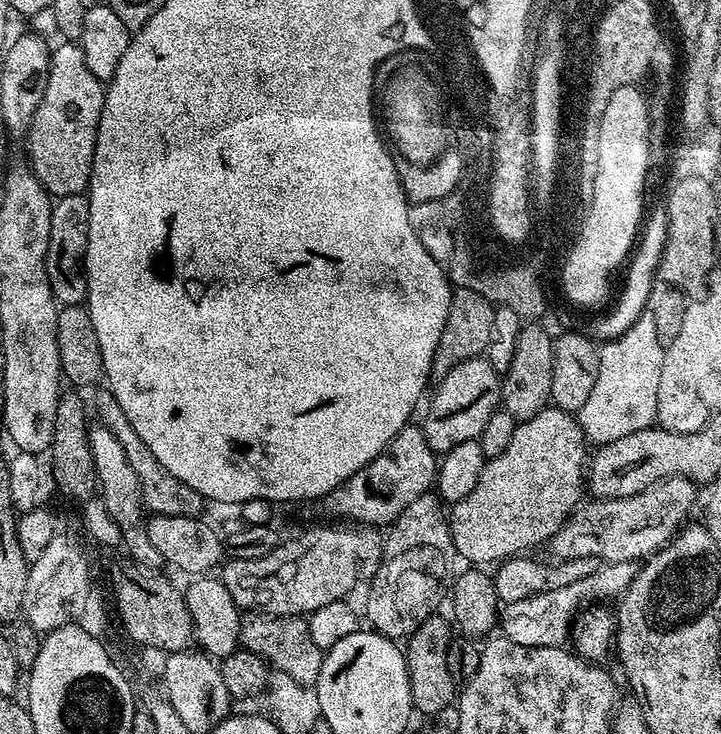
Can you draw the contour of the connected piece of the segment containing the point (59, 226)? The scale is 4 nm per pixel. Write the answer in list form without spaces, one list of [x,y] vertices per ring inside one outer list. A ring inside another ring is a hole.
[[[87,195],[61,196],[52,205],[50,238],[46,254],[48,281],[57,305],[83,305],[88,298],[88,276],[84,273],[84,255],[90,230],[90,206]]]

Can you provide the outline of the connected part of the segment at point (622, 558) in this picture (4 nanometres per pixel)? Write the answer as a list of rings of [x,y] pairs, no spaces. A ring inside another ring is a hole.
[[[672,476],[633,496],[617,500],[593,499],[593,504],[577,507],[565,520],[548,541],[547,551],[552,551],[560,562],[588,560],[591,556],[601,556],[601,561],[610,564],[643,561],[653,552],[659,552],[681,531],[682,525],[689,519],[688,511],[696,504],[696,491],[698,488],[693,481],[684,476]]]

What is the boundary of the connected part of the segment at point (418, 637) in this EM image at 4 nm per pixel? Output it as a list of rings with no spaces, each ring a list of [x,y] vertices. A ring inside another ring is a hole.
[[[434,614],[414,630],[414,634],[406,641],[406,659],[408,661],[408,681],[410,682],[410,698],[412,707],[424,716],[436,716],[458,700],[458,683],[452,677],[452,668],[448,665],[448,651],[452,648],[452,632],[454,628],[447,619]]]

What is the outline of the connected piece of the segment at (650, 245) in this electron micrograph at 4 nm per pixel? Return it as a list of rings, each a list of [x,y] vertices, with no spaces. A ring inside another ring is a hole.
[[[659,204],[653,209],[651,207],[642,222],[641,231],[627,265],[629,268],[626,274],[626,282],[614,310],[594,319],[590,324],[591,329],[588,332],[593,339],[605,342],[622,336],[638,320],[640,315],[647,311],[654,294],[661,252],[664,249],[668,232],[668,207],[664,204]]]

